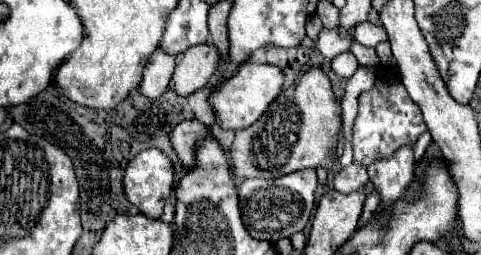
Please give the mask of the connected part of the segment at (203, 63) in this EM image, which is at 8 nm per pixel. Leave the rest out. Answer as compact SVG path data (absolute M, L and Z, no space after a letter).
M191 46L177 62L171 86L179 96L189 96L199 88L205 88L217 72L221 54L215 46Z

